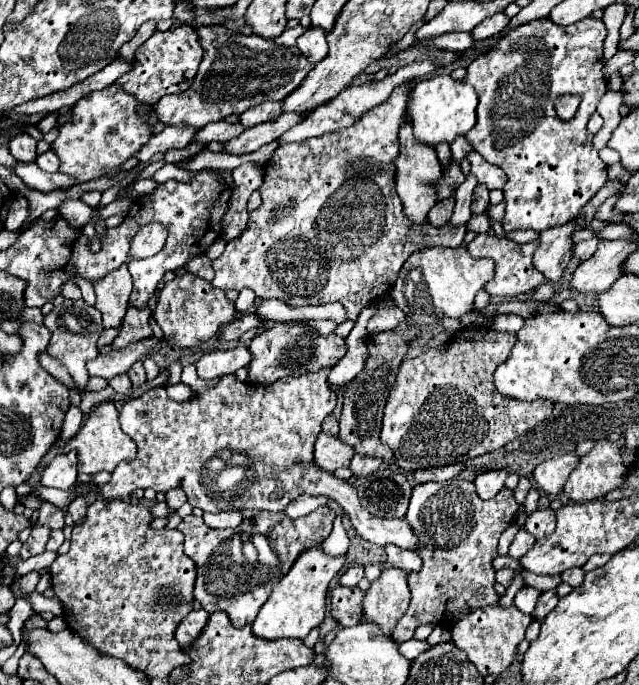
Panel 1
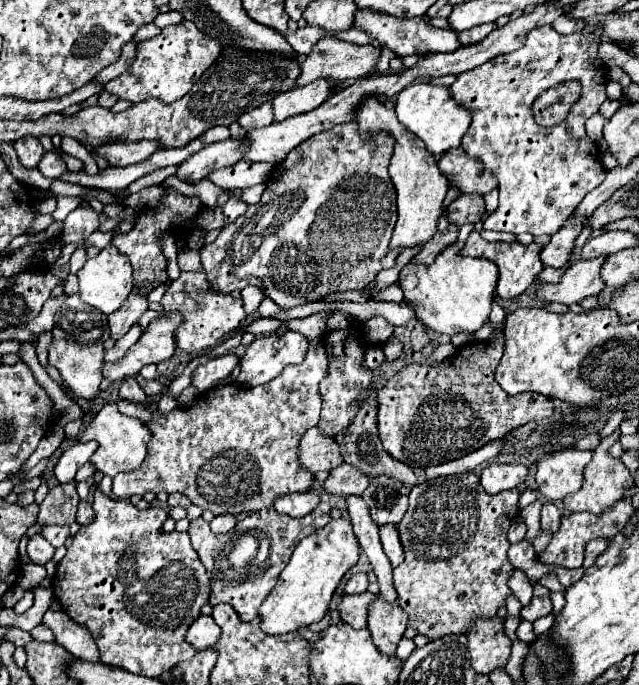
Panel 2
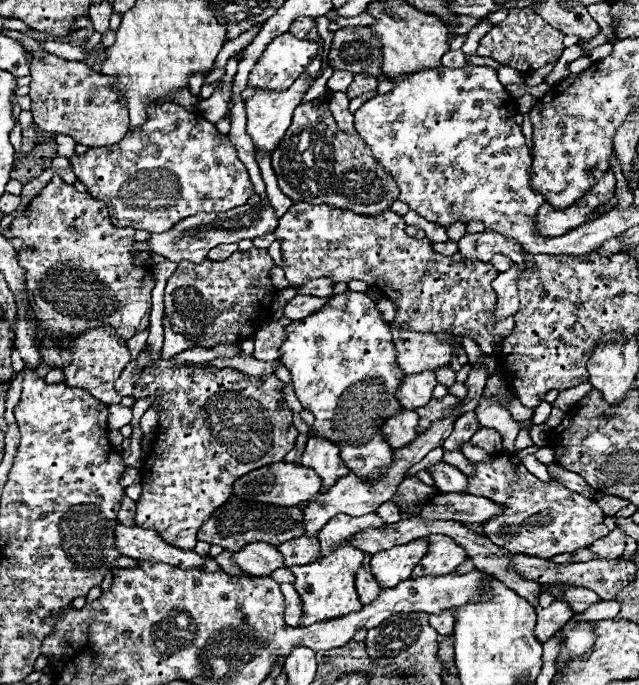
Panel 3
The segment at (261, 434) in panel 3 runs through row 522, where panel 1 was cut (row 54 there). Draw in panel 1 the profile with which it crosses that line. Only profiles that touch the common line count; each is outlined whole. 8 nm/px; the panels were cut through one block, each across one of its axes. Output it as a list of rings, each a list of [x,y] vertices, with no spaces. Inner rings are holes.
[[[172,26],[166,32],[154,32],[136,52],[134,68],[126,72],[116,86],[134,94],[142,104],[154,106],[166,94],[182,94],[192,84],[202,60],[202,46],[190,26]]]

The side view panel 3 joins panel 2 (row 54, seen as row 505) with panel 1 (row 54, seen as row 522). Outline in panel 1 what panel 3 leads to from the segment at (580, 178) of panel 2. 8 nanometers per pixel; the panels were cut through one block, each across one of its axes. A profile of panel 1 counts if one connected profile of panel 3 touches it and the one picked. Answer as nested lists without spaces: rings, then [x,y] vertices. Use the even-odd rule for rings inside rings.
[[[592,16],[572,26],[558,26],[548,18],[534,20],[530,24],[512,28],[506,36],[500,38],[496,48],[488,50],[468,66],[466,82],[476,88],[480,104],[478,122],[466,134],[466,138],[470,144],[474,144],[476,152],[480,152],[490,164],[500,166],[508,174],[508,182],[504,186],[506,214],[502,226],[508,232],[506,237],[518,244],[537,240],[542,230],[562,226],[576,218],[586,202],[592,200],[594,194],[606,184],[606,164],[600,160],[598,150],[592,146],[592,134],[586,130],[596,104],[606,92],[606,80],[602,74],[604,38],[604,22]],[[564,94],[576,94],[582,98],[576,116],[568,122],[560,120],[554,110],[556,98]]]

